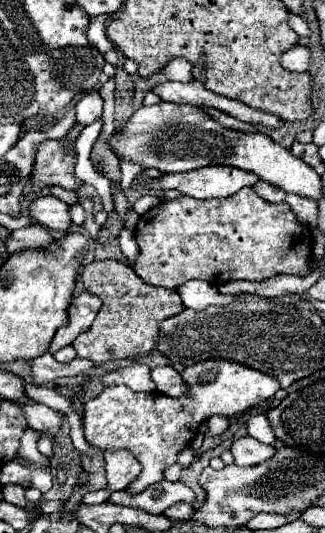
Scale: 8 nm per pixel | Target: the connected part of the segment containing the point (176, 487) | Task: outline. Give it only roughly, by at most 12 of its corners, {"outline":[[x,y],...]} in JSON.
{"outline":[[161,481],[127,495],[111,493],[111,503],[161,515],[175,503],[195,505],[195,493],[181,481]]}

